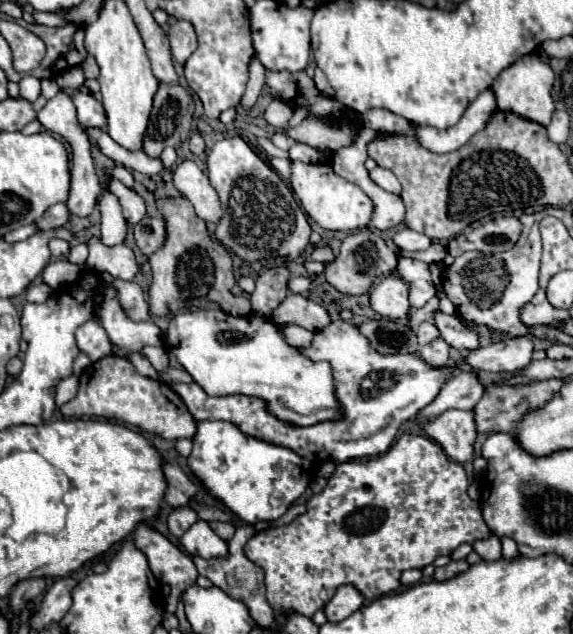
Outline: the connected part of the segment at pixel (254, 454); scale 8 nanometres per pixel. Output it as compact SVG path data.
M226 420L198 422L188 466L204 482L212 496L222 500L248 524L280 518L314 478L312 462L304 460L290 448L268 444L266 440L256 440L254 436L244 436L236 424Z

